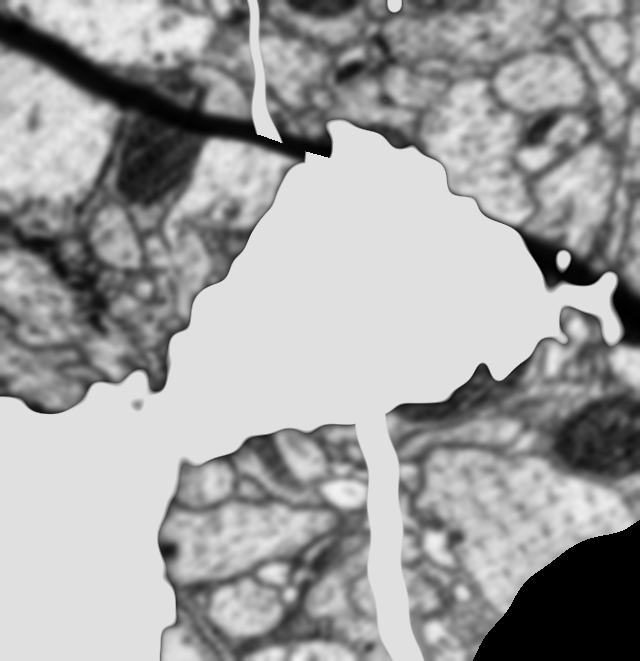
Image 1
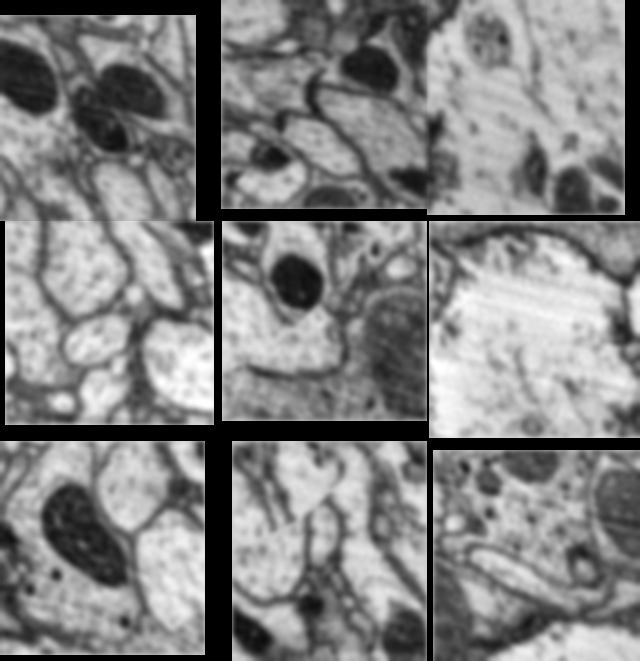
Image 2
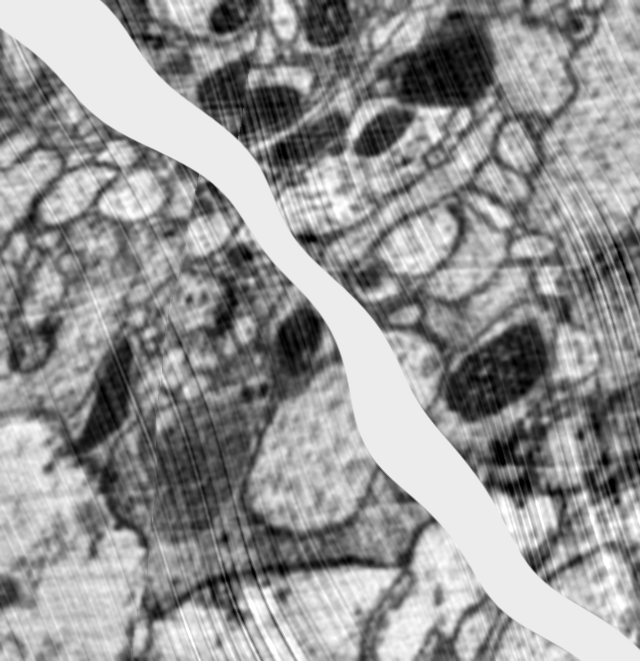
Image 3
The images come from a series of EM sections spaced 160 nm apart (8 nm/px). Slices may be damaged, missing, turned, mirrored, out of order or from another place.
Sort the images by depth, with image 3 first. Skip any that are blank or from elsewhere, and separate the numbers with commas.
3, 2, 1

